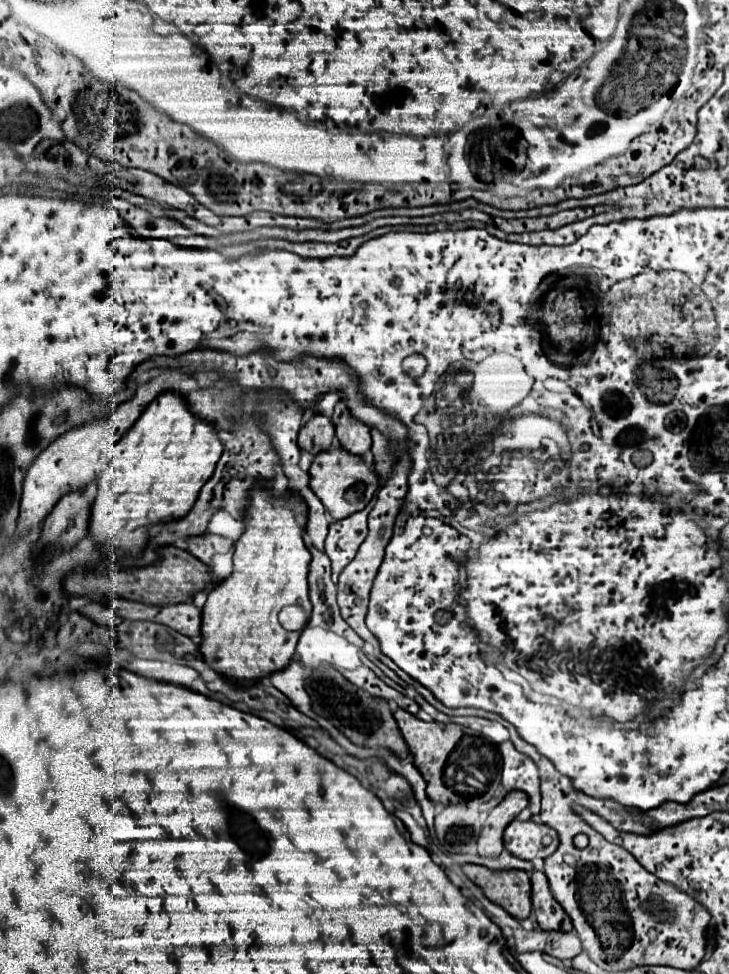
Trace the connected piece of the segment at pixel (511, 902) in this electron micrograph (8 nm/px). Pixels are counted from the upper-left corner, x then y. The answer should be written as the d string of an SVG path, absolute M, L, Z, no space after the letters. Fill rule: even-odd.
M467 864L463 866L467 878L477 884L483 894L499 904L517 920L525 920L531 914L531 880L523 870L505 870L493 872L483 866Z

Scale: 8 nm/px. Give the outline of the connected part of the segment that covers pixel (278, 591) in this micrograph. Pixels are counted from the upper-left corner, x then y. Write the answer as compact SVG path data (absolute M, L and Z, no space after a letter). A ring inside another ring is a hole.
M257 488L253 490L251 494L251 500L249 500L249 510L247 510L247 516L245 516L245 524L247 524L247 530L241 534L241 538L235 542L235 554L233 554L233 576L219 582L207 596L207 602L205 602L205 608L203 608L203 616L201 616L201 644L199 644L199 652L203 654L203 660L207 664L211 664L211 668L219 674L223 674L229 682L235 682L239 686L253 686L257 680L265 678L265 676L271 676L275 672L281 672L293 658L293 652L295 652L295 646L297 646L297 640L299 640L299 632L287 632L279 620L277 620L277 614L281 612L281 608L285 608L287 604L297 604L301 606L305 612L311 612L311 602L309 602L309 594L307 594L307 568L309 568L309 562L311 562L311 554L307 550L307 546L303 544L303 530L305 530L305 514L307 514L307 506L305 502L301 502L301 498L297 498L297 494L287 494L285 498L275 498L267 488Z

